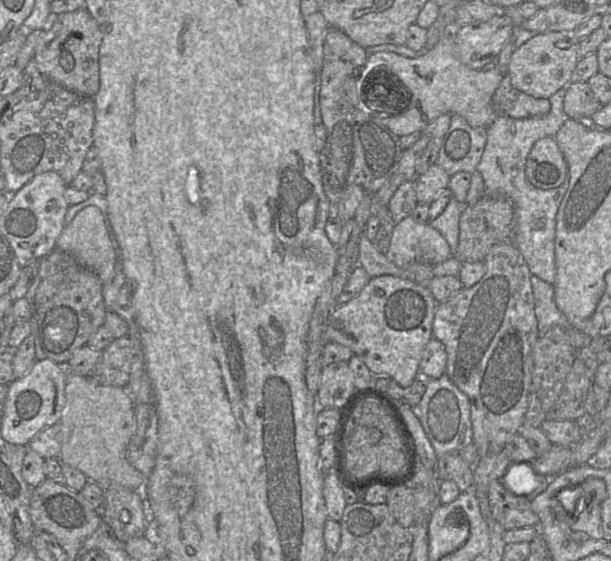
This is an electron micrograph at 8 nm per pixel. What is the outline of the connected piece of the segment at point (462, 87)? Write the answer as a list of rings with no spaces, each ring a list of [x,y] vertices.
[[[452,21],[445,26],[438,42],[430,49],[421,52],[416,58],[408,58],[393,52],[380,51],[367,54],[368,62],[360,71],[360,80],[364,82],[373,70],[377,70],[371,76],[381,71],[388,72],[388,77],[397,77],[406,87],[407,96],[405,105],[397,104],[393,113],[383,123],[398,137],[421,131],[441,114],[459,114],[463,116],[471,127],[488,127],[497,117],[492,106],[492,96],[503,79],[503,74],[496,68],[489,70],[472,69],[464,65],[456,55],[455,37],[459,25]]]

